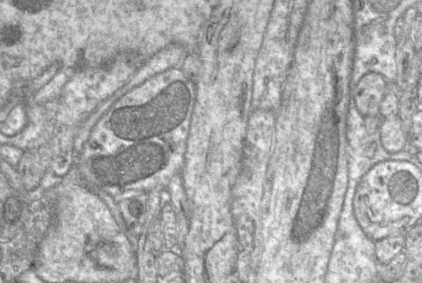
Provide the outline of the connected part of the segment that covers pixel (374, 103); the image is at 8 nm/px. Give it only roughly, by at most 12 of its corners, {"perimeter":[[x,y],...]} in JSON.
{"perimeter":[[365,74],[352,97],[361,115],[380,116],[387,80]]}

